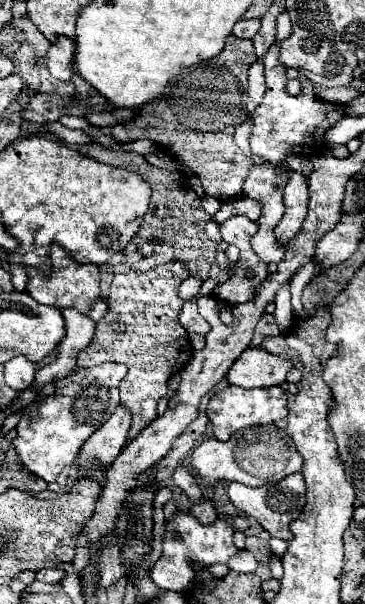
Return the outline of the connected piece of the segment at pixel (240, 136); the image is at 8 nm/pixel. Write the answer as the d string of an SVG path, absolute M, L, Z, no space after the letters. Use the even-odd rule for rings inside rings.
M247 119L241 127L237 127L235 131L235 141L237 141L237 147L241 147L247 155L251 153L249 149L249 131L251 131L251 119Z

